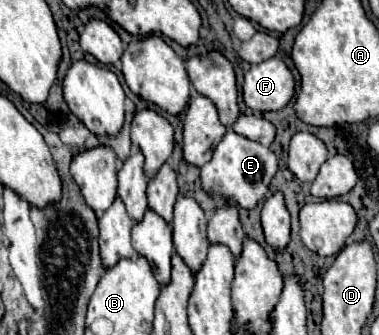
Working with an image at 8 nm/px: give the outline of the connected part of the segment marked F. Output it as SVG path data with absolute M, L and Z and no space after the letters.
M281 56L253 64L245 72L243 100L251 110L281 110L295 94L295 78Z

